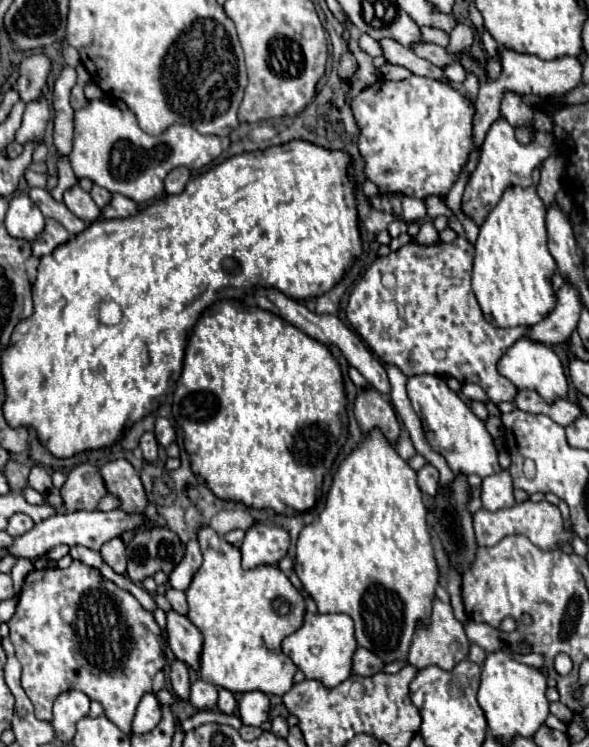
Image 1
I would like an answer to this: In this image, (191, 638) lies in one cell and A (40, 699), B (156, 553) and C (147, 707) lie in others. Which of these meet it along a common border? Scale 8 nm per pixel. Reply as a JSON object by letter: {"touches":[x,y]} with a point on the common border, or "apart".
{"A":{"touches":[165,638]},"B":"apart","C":"apart"}

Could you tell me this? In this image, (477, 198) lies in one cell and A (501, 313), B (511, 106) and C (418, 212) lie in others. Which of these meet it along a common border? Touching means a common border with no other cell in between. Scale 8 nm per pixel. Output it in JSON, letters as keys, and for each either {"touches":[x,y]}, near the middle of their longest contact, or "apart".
{"A":{"touches":[500,199]},"B":{"touches":[508,121]},"C":"apart"}

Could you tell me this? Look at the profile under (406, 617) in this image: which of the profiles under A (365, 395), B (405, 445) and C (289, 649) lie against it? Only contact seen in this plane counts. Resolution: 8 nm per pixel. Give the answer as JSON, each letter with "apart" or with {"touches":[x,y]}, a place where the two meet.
{"A":{"touches":[382,434]},"B":{"touches":[399,454]},"C":{"touches":[350,618]}}

